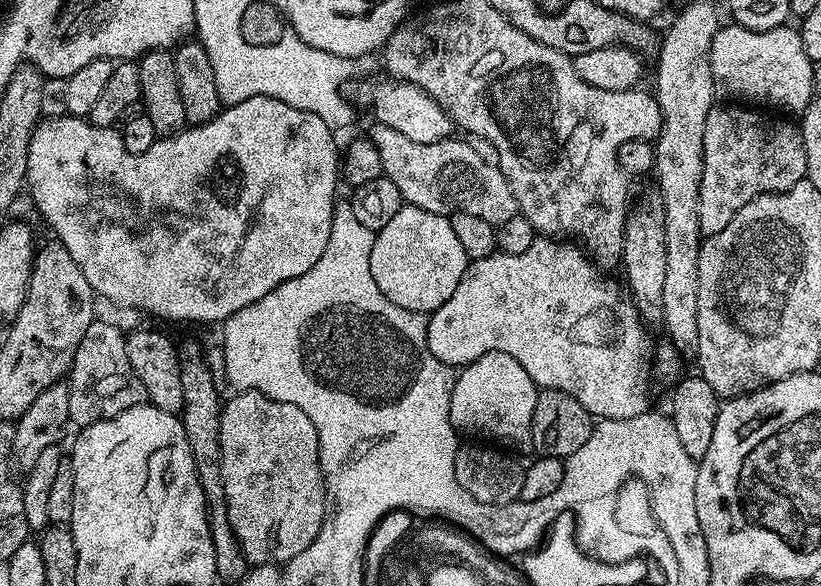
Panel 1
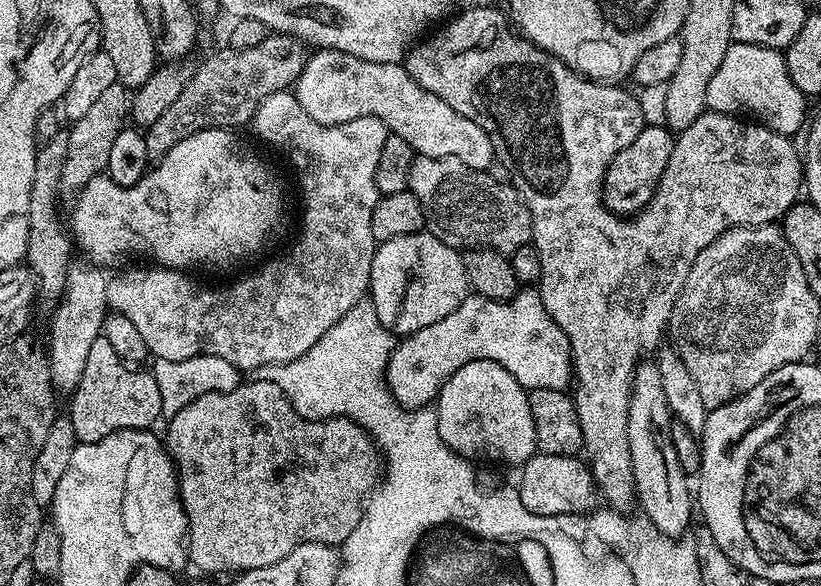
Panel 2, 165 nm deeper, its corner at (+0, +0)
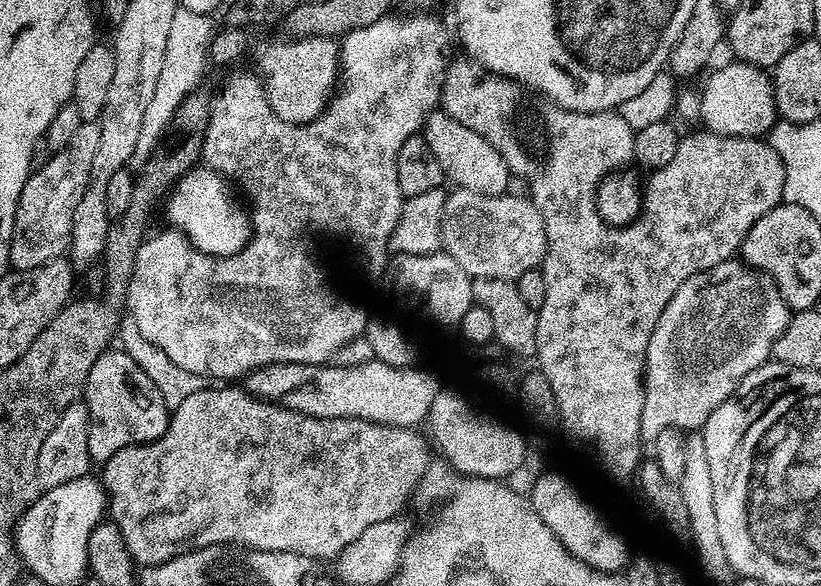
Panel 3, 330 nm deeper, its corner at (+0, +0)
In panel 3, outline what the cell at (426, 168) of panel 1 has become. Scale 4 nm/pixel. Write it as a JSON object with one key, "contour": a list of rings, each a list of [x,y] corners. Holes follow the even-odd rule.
{"contour":[[[457,187],[451,191],[444,198],[440,242],[443,251],[452,256],[468,276],[514,282],[526,274],[526,270],[543,265],[548,239],[542,214],[533,206],[531,199],[487,196]]]}

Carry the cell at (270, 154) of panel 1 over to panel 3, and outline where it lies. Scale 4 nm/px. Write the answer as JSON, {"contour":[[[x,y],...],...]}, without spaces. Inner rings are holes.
{"contour":[[[197,166],[191,172],[175,181],[174,187],[167,193],[168,220],[175,231],[181,232],[187,240],[199,250],[211,256],[229,256],[238,254],[248,244],[248,239],[252,237],[252,221],[247,207],[244,208],[235,200],[228,196],[229,185],[219,172],[213,172],[207,166]]]}

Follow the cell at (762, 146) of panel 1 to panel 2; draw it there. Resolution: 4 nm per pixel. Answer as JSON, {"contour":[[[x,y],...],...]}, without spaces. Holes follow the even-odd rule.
{"contour":[[[473,6],[453,15],[447,23],[440,26],[445,26],[445,28],[437,27],[427,38],[421,39],[419,43],[409,48],[406,67],[408,73],[414,78],[414,82],[418,82],[418,86],[430,90],[430,94],[438,94],[438,98],[442,98],[442,102],[446,102],[446,106],[454,106],[454,110],[458,110],[458,114],[470,118],[470,122],[478,122],[478,126],[482,126],[482,130],[486,130],[486,134],[494,146],[496,160],[509,170],[512,187],[524,199],[524,204],[530,210],[532,244],[542,262],[538,291],[546,306],[546,314],[550,314],[550,318],[560,327],[562,334],[566,334],[570,344],[574,389],[576,388],[574,399],[578,410],[578,423],[582,425],[582,438],[584,439],[582,452],[586,457],[588,469],[592,471],[599,499],[603,503],[605,500],[608,503],[605,505],[611,511],[624,514],[627,513],[626,510],[631,504],[633,506],[637,503],[636,483],[630,462],[630,438],[626,434],[628,407],[632,393],[632,375],[636,372],[636,365],[647,357],[644,356],[647,352],[655,353],[661,347],[666,336],[668,320],[676,308],[676,299],[679,298],[680,291],[684,288],[686,278],[692,269],[692,263],[698,258],[698,254],[702,254],[702,250],[706,250],[706,246],[710,246],[710,242],[714,242],[721,234],[729,232],[732,228],[757,228],[760,224],[776,224],[792,208],[792,205],[801,199],[804,178],[802,152],[799,147],[795,148],[792,145],[793,141],[789,137],[770,130],[765,124],[757,124],[748,118],[727,116],[721,112],[706,110],[701,116],[694,118],[694,122],[690,122],[690,126],[686,126],[675,137],[672,157],[670,162],[666,162],[666,170],[658,182],[654,198],[650,198],[648,205],[631,217],[629,224],[623,224],[620,220],[621,217],[613,214],[605,206],[602,189],[606,166],[610,166],[610,158],[614,158],[614,154],[618,154],[618,150],[622,150],[622,146],[630,146],[632,141],[634,135],[632,114],[634,118],[634,114],[639,113],[637,97],[633,93],[628,93],[624,88],[616,88],[620,86],[615,83],[590,80],[586,76],[573,72],[557,56],[551,56],[550,53],[544,52],[536,45],[529,44],[510,23],[509,17],[501,9],[500,12],[496,8]]]}

